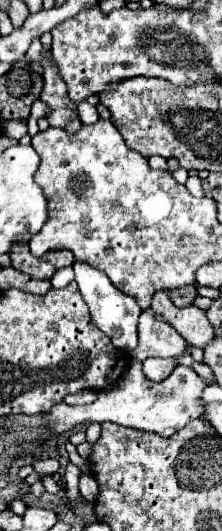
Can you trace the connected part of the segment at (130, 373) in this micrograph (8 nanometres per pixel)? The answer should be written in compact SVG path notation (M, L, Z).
M130 362L126 372L112 384L110 388L104 388L100 392L100 398L92 404L84 406L70 406L66 402L60 402L52 406L48 414L44 414L44 422L36 428L24 430L26 438L16 440L16 456L22 458L26 454L32 454L40 444L44 444L48 438L62 434L66 430L74 430L80 424L92 424L92 422L114 422L126 428L136 428L144 432L156 432L160 436L172 436L180 428L184 428L188 422L194 418L202 416L202 390L206 388L206 382L186 366L176 366L176 370L170 374L170 378L164 378L162 382L150 382L142 374L142 364L140 362Z

